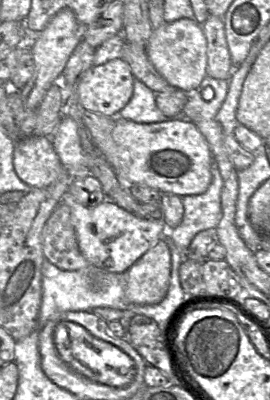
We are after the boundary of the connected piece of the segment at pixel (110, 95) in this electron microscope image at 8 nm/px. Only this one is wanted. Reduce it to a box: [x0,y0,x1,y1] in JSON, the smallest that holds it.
[77,58,133,118]

